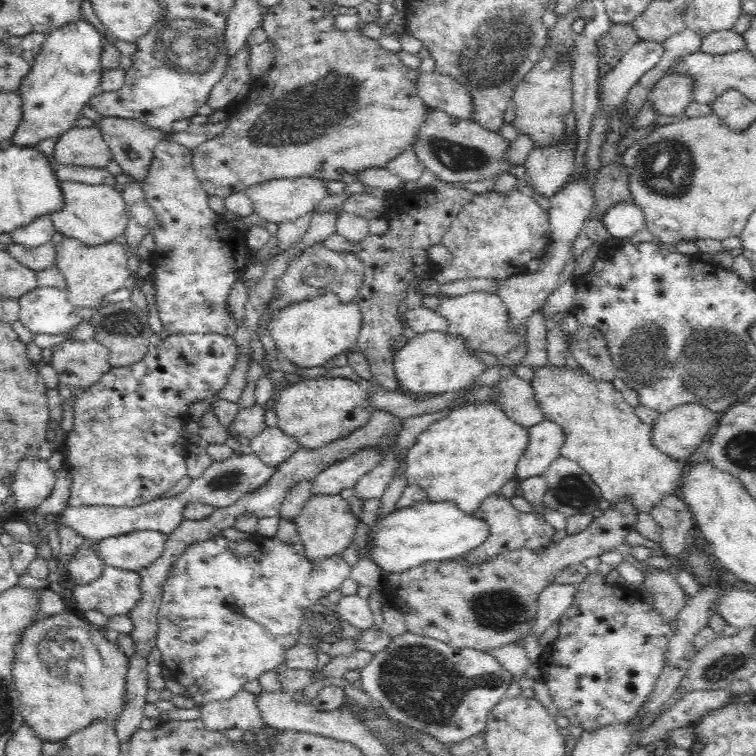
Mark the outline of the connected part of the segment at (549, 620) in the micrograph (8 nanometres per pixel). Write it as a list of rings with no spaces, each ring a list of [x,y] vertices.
[[[552,583],[546,586],[538,596],[538,616],[528,635],[535,633],[541,636],[555,620],[560,620],[568,607],[572,606],[576,590],[578,590],[577,583]]]

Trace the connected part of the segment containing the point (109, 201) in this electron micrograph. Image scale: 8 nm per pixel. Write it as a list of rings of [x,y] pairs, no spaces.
[[[62,182],[64,206],[50,214],[56,231],[65,237],[77,239],[88,246],[100,246],[120,240],[127,227],[129,216],[123,195],[106,184],[88,185],[84,182]]]

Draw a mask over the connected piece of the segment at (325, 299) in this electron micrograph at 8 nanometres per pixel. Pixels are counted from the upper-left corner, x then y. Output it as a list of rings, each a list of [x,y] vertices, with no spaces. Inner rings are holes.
[[[328,292],[320,296],[294,302],[288,305],[269,322],[278,354],[292,361],[299,368],[323,366],[334,356],[354,349],[362,328],[362,313],[356,301],[343,303],[336,293]]]

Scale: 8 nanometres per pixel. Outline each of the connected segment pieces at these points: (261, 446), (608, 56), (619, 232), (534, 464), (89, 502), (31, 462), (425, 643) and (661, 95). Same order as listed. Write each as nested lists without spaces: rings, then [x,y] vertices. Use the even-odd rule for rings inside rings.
[[[278,426],[267,427],[250,445],[254,454],[270,467],[282,465],[300,449],[300,442],[284,434]]]
[[[622,22],[622,24],[614,24],[606,34],[602,34],[597,41],[597,48],[599,49],[600,77],[607,72],[610,72],[620,58],[628,53],[632,46],[641,42],[640,37],[634,30],[631,24]]]
[[[620,202],[606,211],[602,221],[613,238],[630,238],[645,227],[645,214],[634,202]]]
[[[550,420],[528,428],[528,447],[518,462],[516,478],[519,481],[544,475],[561,456],[565,435],[562,428]]]
[[[220,333],[169,334],[155,347],[150,345],[140,362],[111,367],[99,382],[83,387],[74,400],[74,428],[65,440],[66,470],[72,475],[67,506],[126,506],[134,508],[159,499],[164,492],[188,476],[188,445],[184,426],[189,406],[210,401],[228,384],[238,364],[238,344],[234,336]]]
[[[37,456],[22,460],[8,481],[15,500],[15,511],[31,514],[50,496],[55,482],[55,471],[48,466],[48,461]]]
[[[408,631],[393,636],[388,643],[388,646],[384,650],[375,653],[370,664],[368,664],[364,670],[361,670],[361,672],[361,689],[364,690],[364,692],[368,692],[376,702],[380,702],[384,712],[390,719],[402,722],[403,724],[406,724],[406,726],[416,729],[417,731],[422,731],[423,733],[430,735],[433,740],[440,740],[440,742],[446,745],[452,745],[463,741],[465,738],[478,735],[480,732],[484,731],[487,726],[488,716],[490,712],[492,712],[492,708],[494,708],[500,700],[504,700],[506,690],[508,690],[508,686],[512,684],[514,678],[512,673],[505,670],[502,667],[502,664],[500,664],[500,662],[498,662],[498,660],[496,660],[496,658],[490,653],[476,650],[474,648],[456,648],[445,642],[440,642],[435,638],[420,636],[419,634],[414,634]]]
[[[666,74],[653,86],[647,101],[657,114],[676,118],[693,101],[693,80],[687,74]]]

